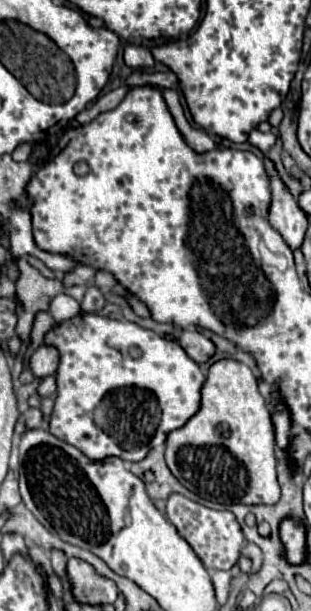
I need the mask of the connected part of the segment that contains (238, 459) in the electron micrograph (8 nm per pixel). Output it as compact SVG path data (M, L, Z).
M236 359L210 365L200 409L166 437L166 463L172 475L202 499L222 505L274 505L280 499L274 457L274 427L252 369Z

